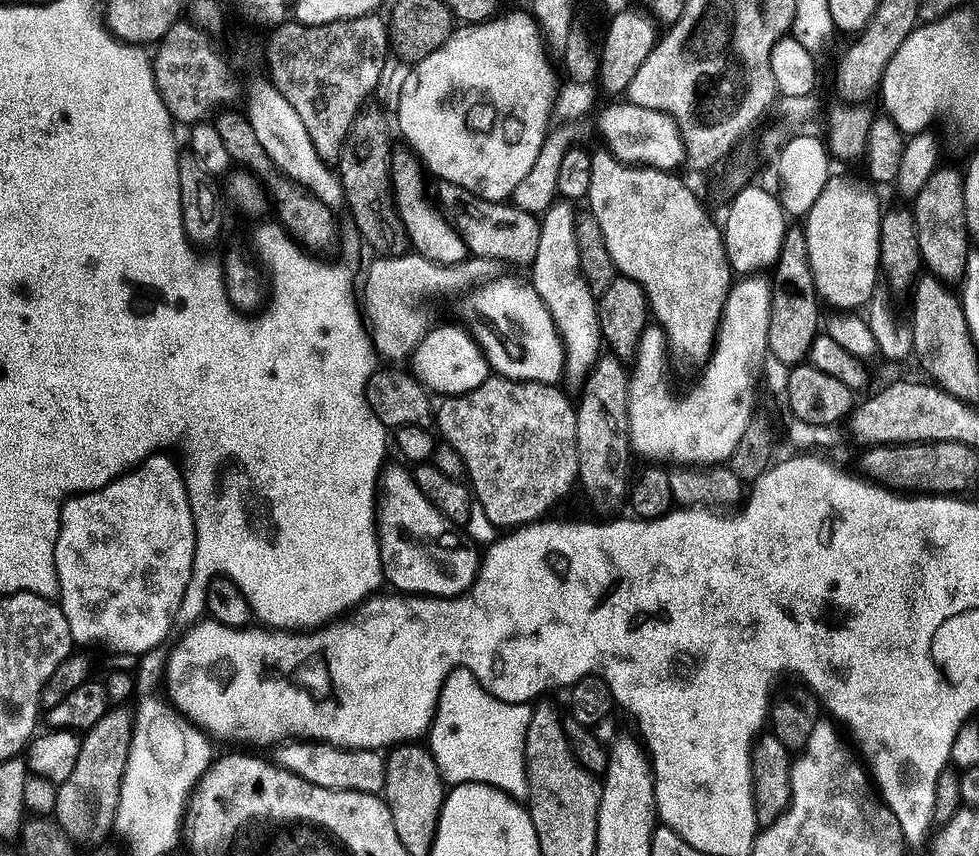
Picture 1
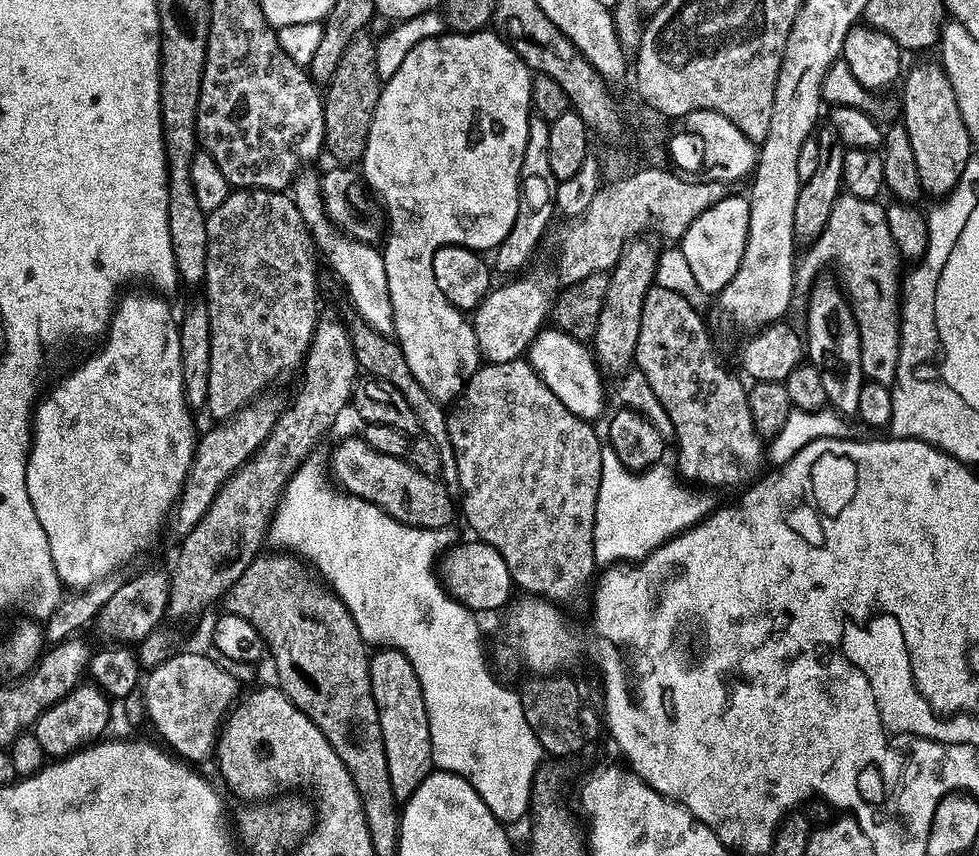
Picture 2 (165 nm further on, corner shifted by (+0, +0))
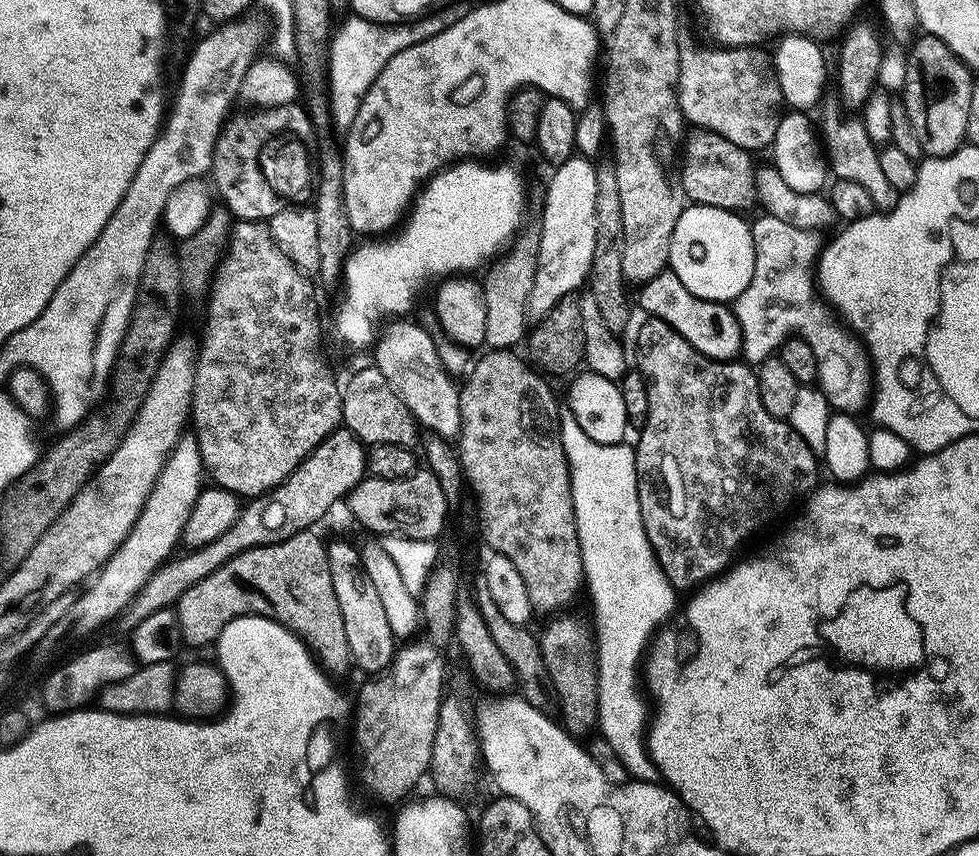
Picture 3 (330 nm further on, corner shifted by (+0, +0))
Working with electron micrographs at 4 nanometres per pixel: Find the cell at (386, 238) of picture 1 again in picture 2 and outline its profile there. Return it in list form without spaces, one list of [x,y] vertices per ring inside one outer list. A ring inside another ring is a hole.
[[[363,32],[350,44],[338,64],[334,78],[328,82],[325,93],[326,152],[344,166],[363,161],[366,142],[370,138],[374,111],[381,101],[384,81],[378,74],[377,41]]]

